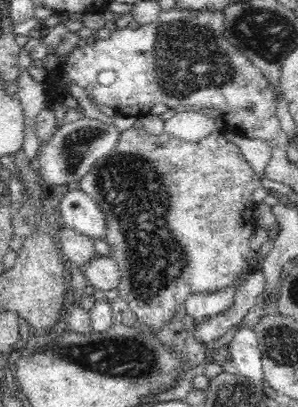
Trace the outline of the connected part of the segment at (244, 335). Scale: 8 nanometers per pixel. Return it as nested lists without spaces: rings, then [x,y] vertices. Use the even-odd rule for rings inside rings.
[[[244,326],[236,331],[234,339],[229,344],[232,355],[233,370],[238,375],[246,377],[257,386],[264,381],[262,369],[262,353],[258,346],[258,337],[253,328]]]

